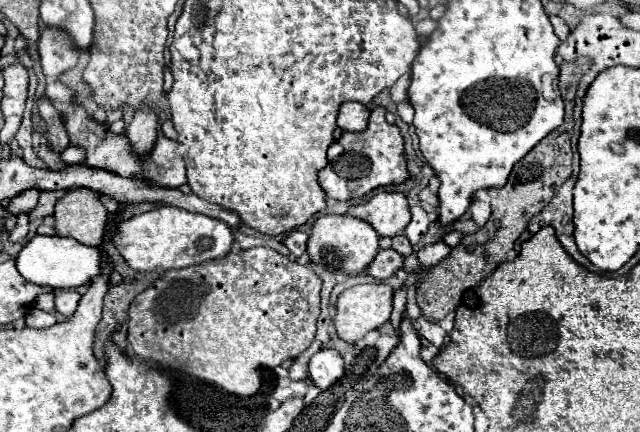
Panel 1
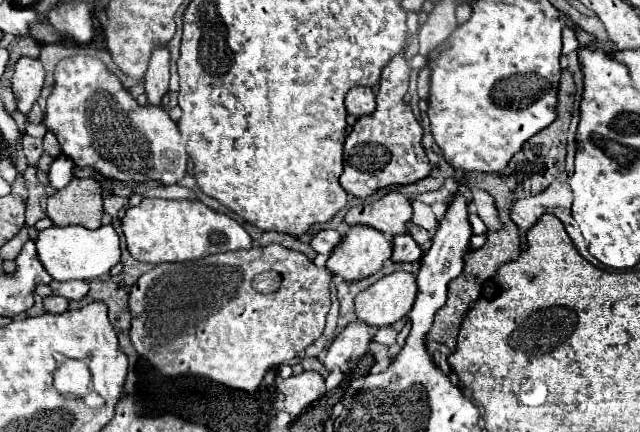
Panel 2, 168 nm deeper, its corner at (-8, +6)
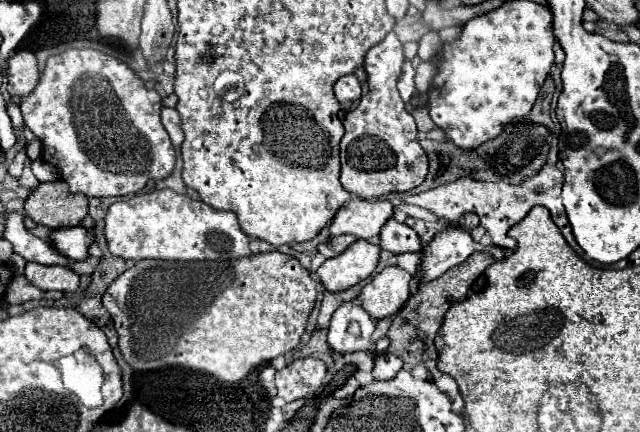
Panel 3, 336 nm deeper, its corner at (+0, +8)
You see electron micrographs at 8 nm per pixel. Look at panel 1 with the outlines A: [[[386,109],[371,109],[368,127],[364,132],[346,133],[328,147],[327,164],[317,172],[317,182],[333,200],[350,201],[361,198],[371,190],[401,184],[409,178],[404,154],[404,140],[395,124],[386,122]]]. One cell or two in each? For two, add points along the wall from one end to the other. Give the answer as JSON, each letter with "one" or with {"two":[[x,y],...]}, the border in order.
{"A":"one"}

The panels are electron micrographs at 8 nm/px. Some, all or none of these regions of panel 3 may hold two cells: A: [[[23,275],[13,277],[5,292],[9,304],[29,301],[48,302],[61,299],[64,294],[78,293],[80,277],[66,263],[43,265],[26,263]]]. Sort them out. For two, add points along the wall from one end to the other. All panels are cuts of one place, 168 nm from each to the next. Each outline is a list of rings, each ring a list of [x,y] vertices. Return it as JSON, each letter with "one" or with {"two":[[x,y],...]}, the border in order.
{"A":{"two":[[23,275],[41,289],[58,290],[64,293]]}}

